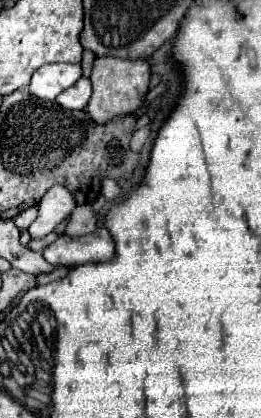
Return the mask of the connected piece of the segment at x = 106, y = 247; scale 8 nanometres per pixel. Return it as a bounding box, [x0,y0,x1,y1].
[42,226,116,266]

